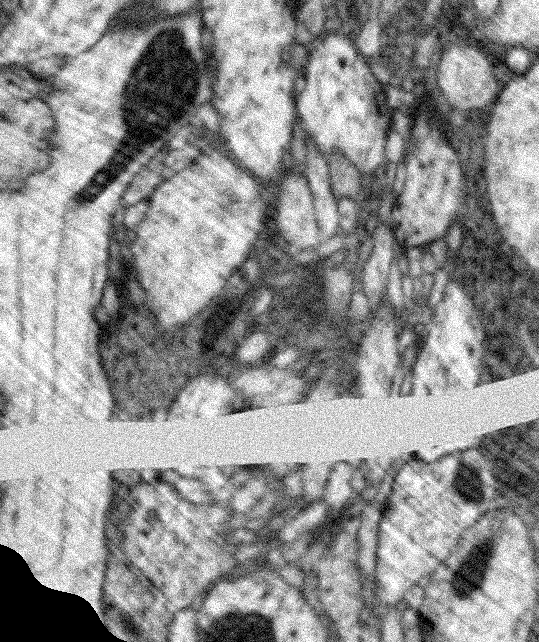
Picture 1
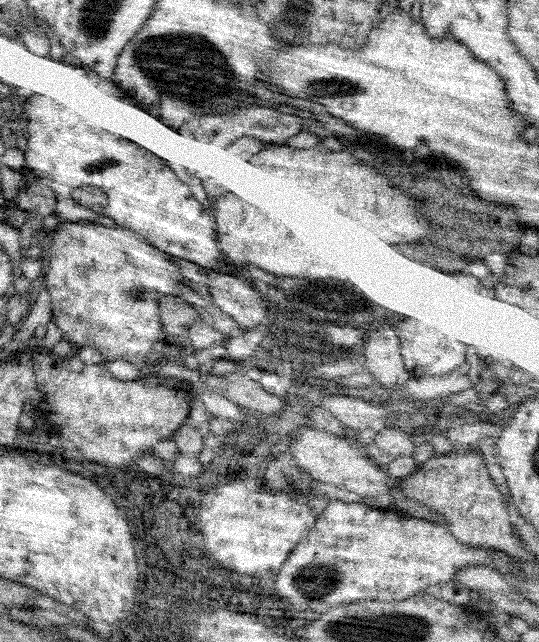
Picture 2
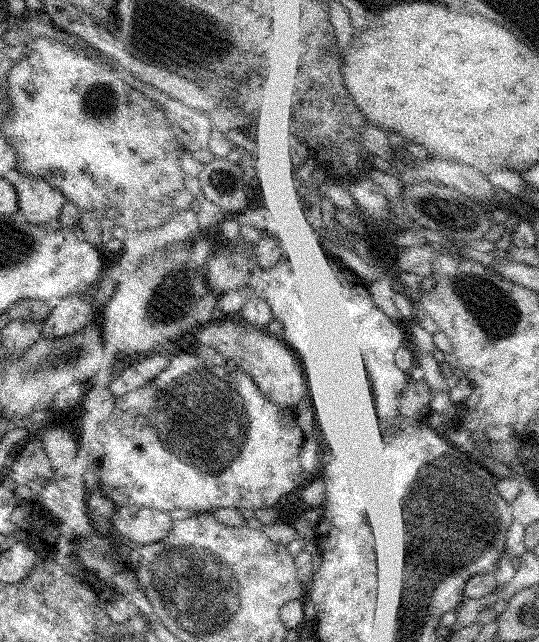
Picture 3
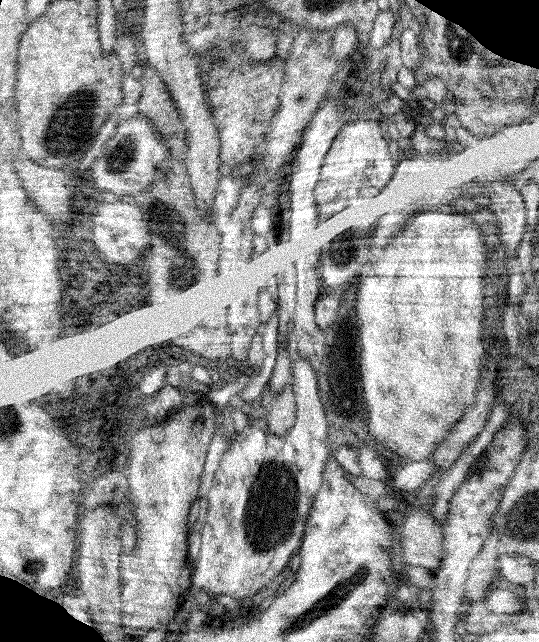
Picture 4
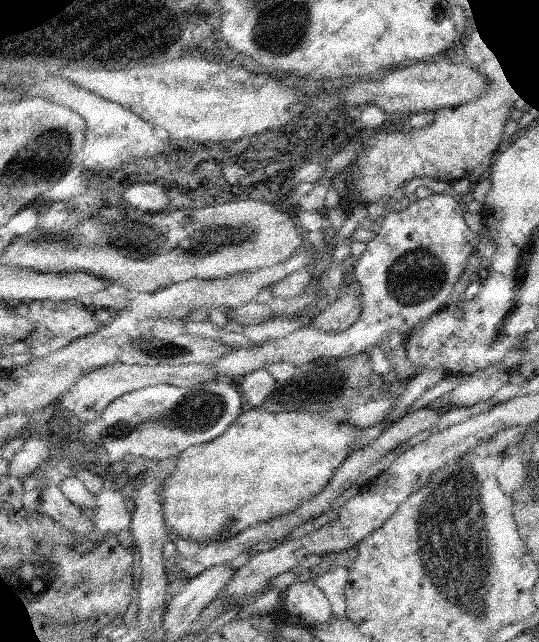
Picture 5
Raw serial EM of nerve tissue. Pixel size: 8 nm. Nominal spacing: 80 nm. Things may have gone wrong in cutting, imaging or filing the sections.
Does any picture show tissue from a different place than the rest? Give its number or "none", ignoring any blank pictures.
3

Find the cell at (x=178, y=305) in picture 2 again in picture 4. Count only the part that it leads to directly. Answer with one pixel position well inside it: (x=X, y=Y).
(x=279, y=413)

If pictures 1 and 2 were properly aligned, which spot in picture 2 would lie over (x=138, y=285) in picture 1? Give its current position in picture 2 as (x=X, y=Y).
(x=373, y=175)

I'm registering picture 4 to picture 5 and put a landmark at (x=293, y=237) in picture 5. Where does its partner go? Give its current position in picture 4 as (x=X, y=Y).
(x=215, y=364)

